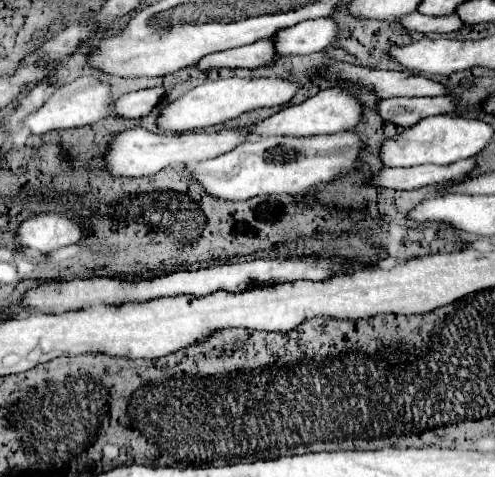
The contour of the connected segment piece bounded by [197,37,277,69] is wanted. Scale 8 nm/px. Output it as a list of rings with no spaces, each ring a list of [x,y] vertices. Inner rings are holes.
[[[267,37],[267,39],[259,39],[251,45],[207,55],[197,63],[197,67],[199,69],[211,69],[211,67],[249,67],[249,69],[253,69],[253,67],[271,65],[271,61],[275,57],[277,57],[275,39]]]

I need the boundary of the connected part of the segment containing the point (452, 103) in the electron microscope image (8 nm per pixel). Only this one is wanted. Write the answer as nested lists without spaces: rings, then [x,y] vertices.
[[[389,97],[379,101],[379,113],[385,121],[411,127],[425,117],[455,113],[459,101],[455,97]]]

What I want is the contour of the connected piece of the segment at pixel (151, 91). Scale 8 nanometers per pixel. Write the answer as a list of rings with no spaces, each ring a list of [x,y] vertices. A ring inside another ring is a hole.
[[[149,87],[127,93],[115,103],[115,113],[121,117],[135,117],[135,119],[145,117],[163,103],[165,95],[167,95],[165,87]]]

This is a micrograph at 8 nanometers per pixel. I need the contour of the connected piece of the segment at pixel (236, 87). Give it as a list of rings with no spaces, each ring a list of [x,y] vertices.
[[[253,77],[253,79],[217,79],[217,81],[205,81],[203,85],[191,89],[177,101],[165,105],[159,115],[159,125],[169,131],[193,131],[193,129],[205,129],[219,123],[225,123],[229,119],[239,117],[241,113],[247,113],[251,109],[259,107],[275,107],[289,103],[299,91],[299,83],[283,79],[283,77]]]

